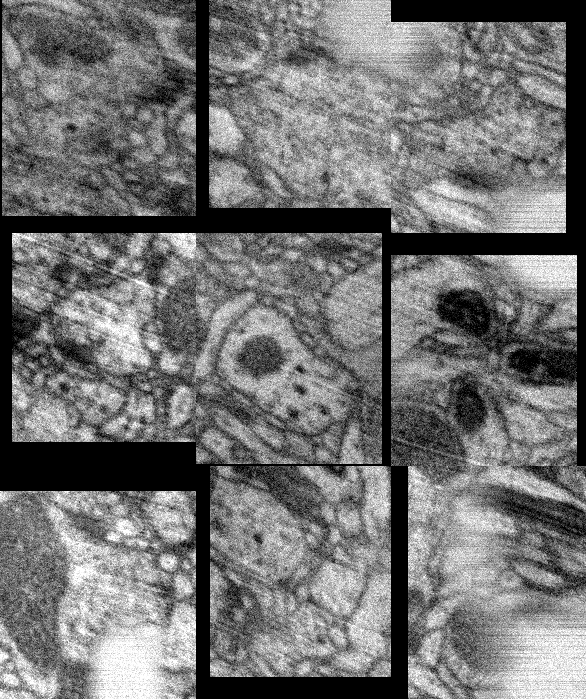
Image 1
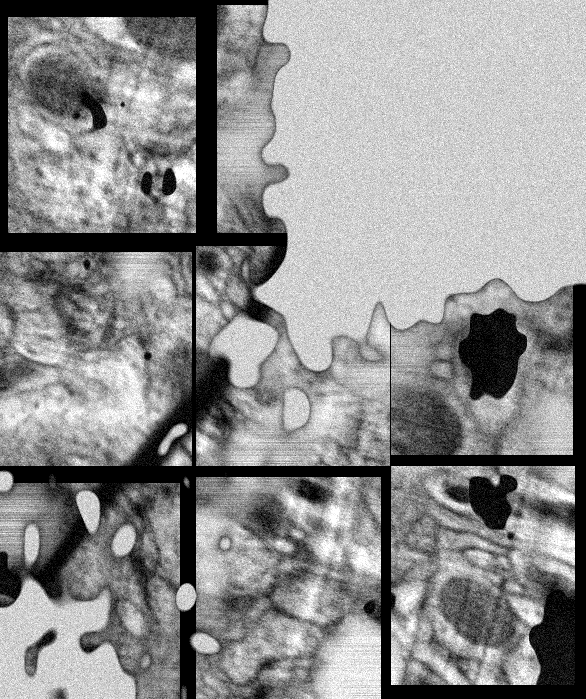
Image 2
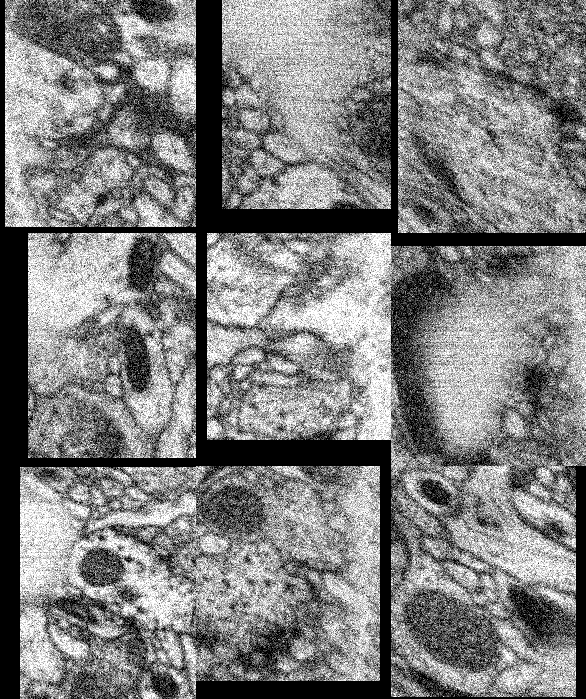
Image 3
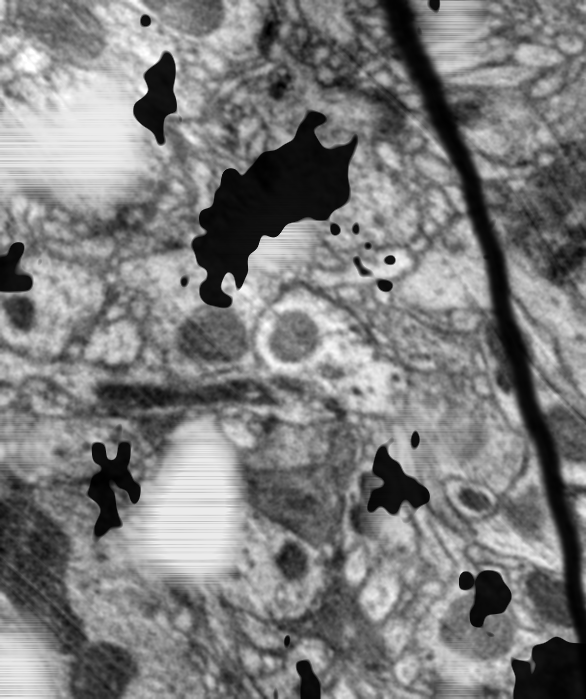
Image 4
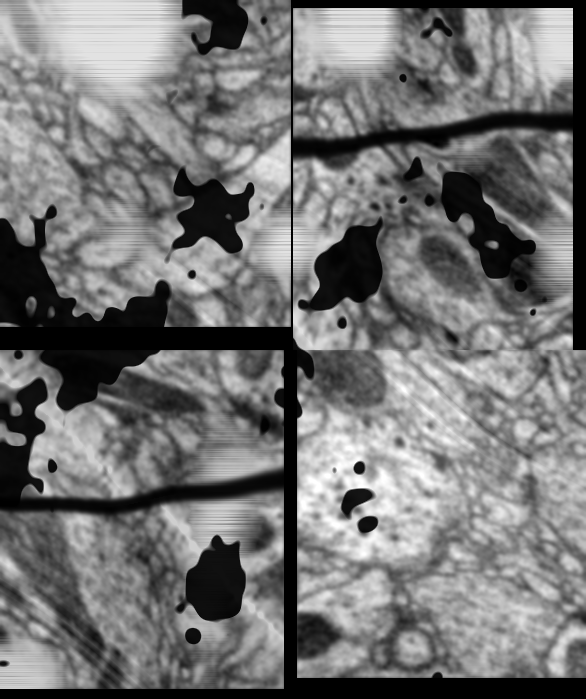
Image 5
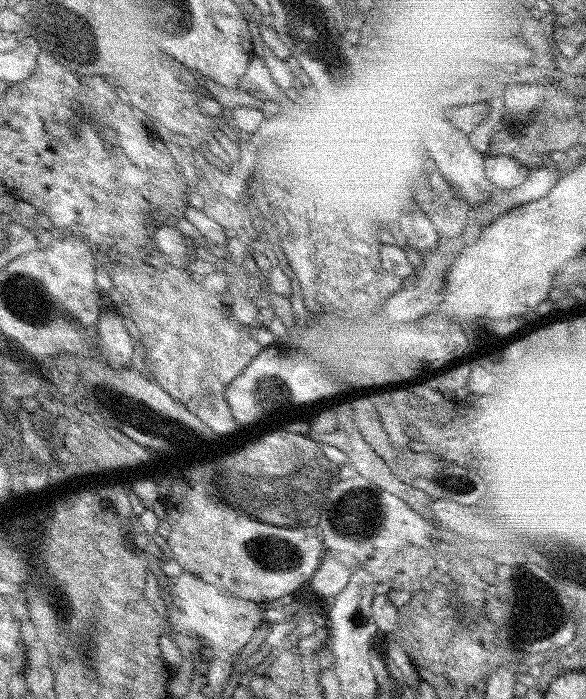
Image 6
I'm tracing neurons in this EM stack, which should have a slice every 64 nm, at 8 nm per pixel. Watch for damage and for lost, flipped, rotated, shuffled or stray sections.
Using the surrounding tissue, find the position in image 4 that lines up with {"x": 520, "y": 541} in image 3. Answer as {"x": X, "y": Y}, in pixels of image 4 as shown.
{"x": 549, "y": 535}

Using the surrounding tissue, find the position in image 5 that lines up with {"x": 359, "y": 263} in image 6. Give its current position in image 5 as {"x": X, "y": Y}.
{"x": 60, "y": 203}

